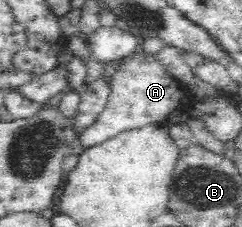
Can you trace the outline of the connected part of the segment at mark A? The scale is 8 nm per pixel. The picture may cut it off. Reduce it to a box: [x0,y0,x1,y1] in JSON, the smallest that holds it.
[78,48,190,147]

